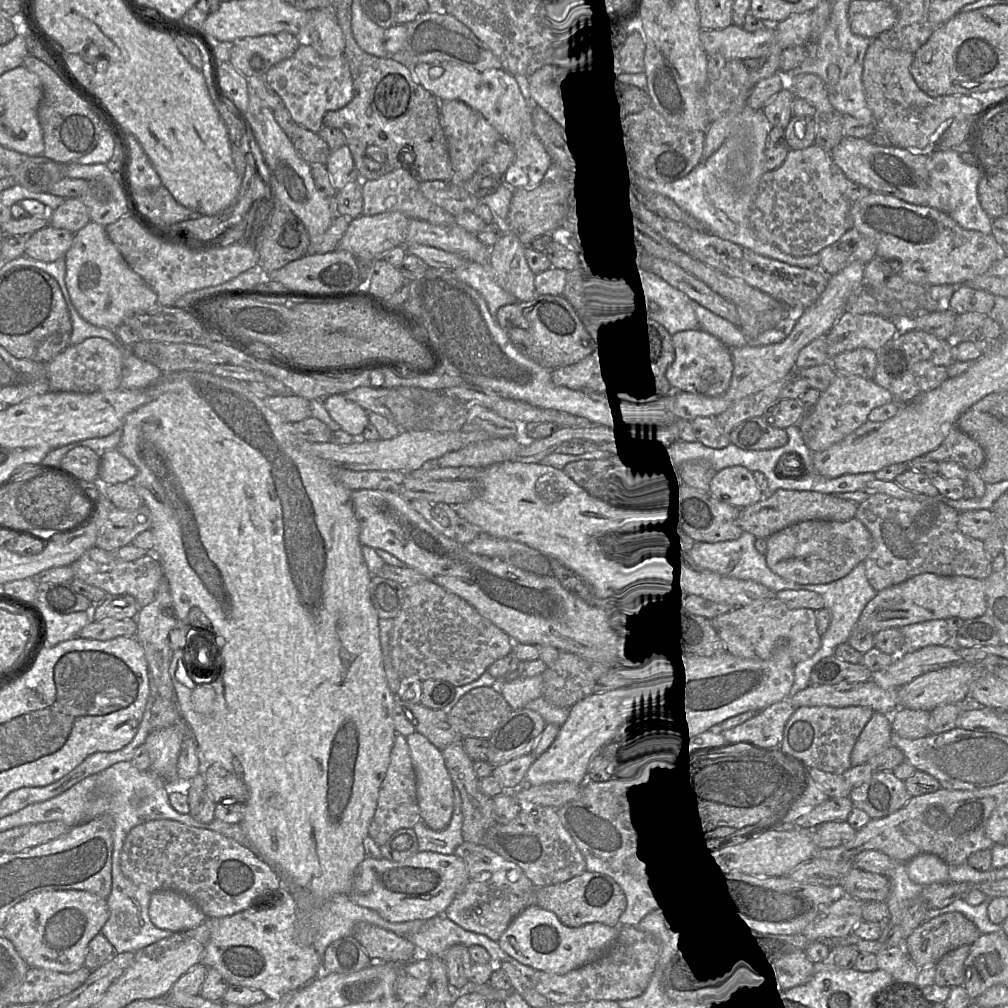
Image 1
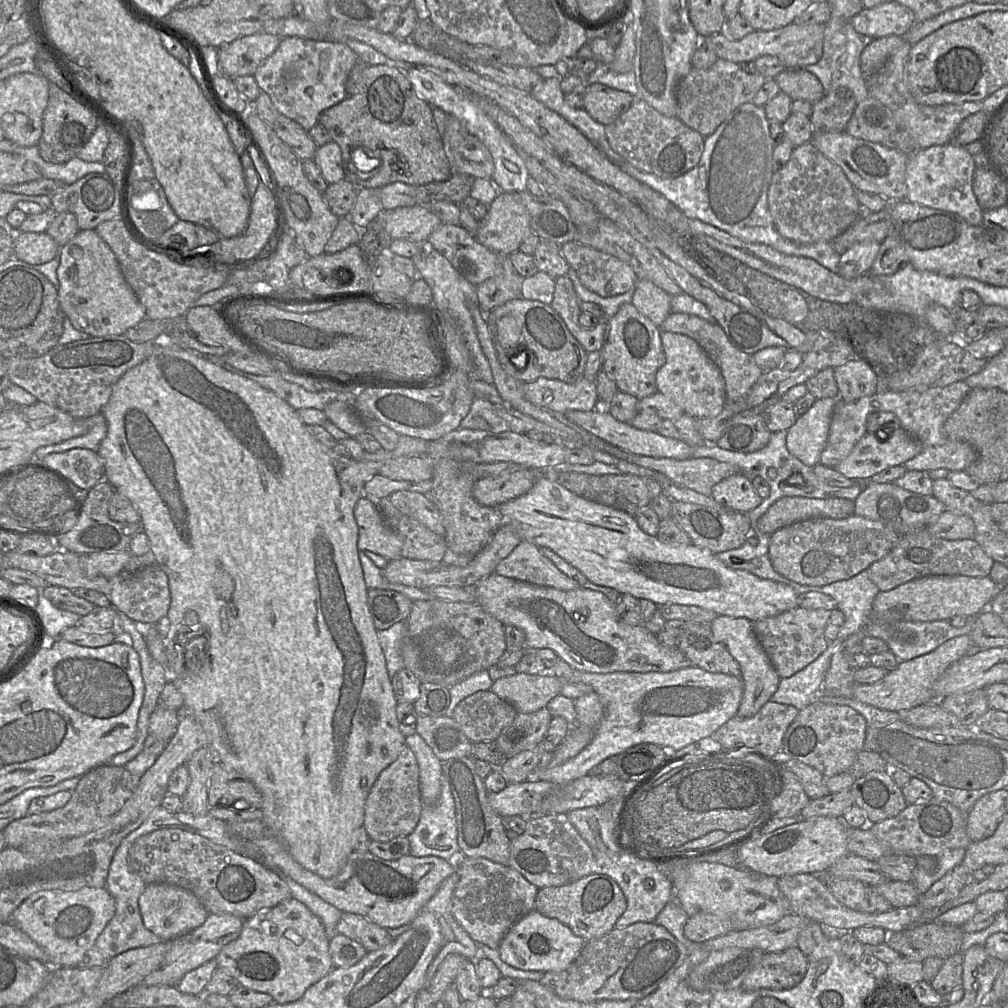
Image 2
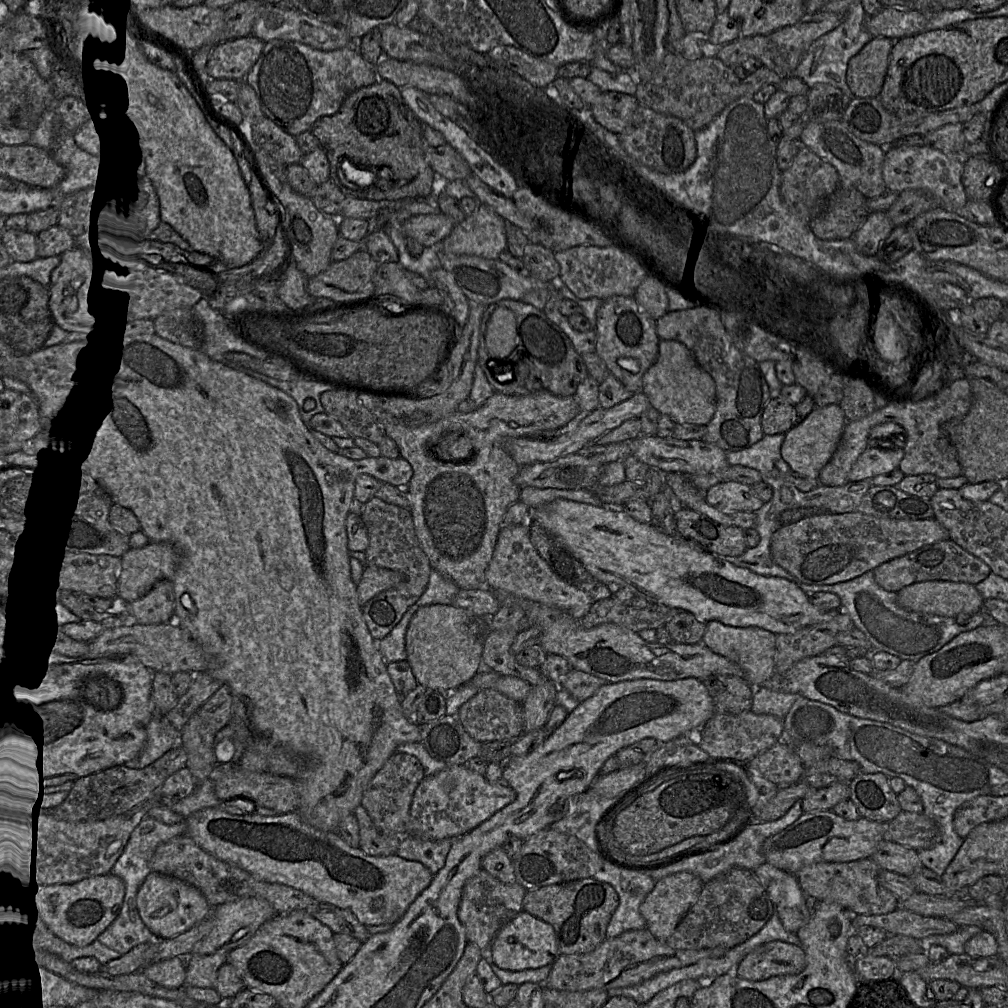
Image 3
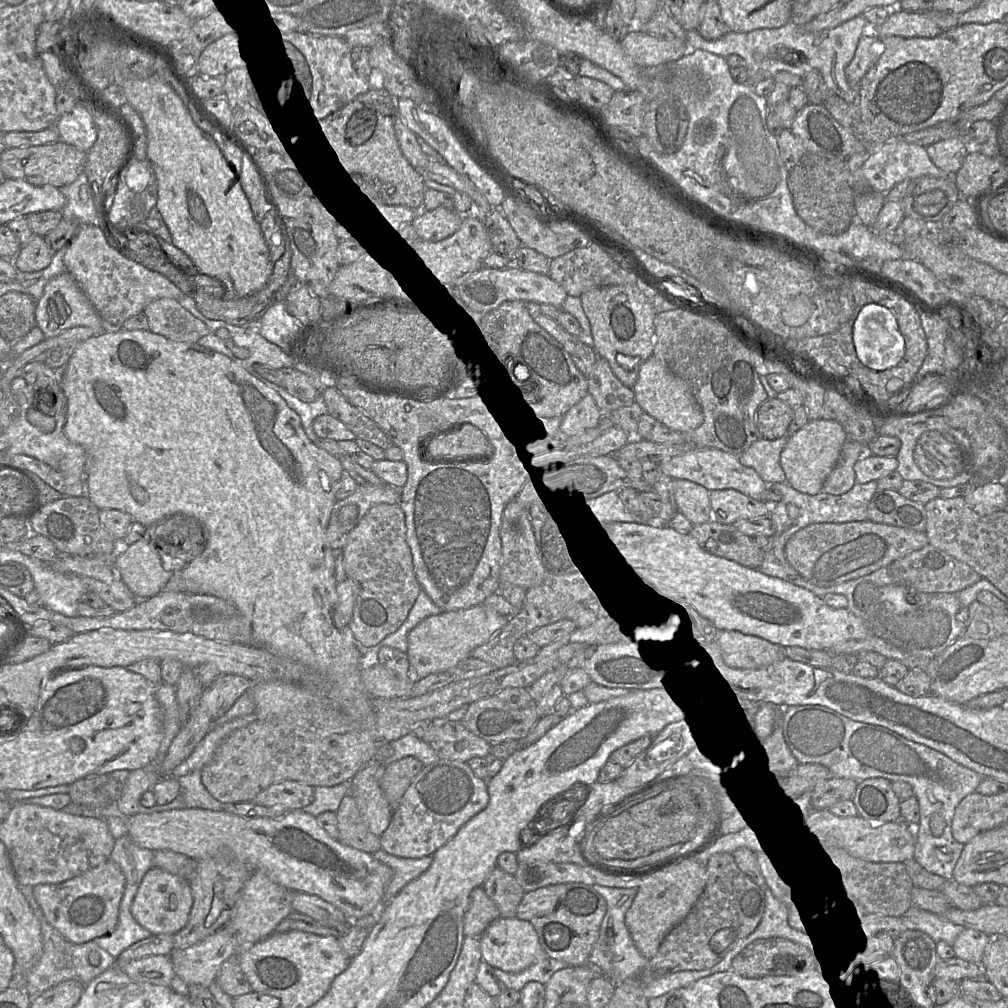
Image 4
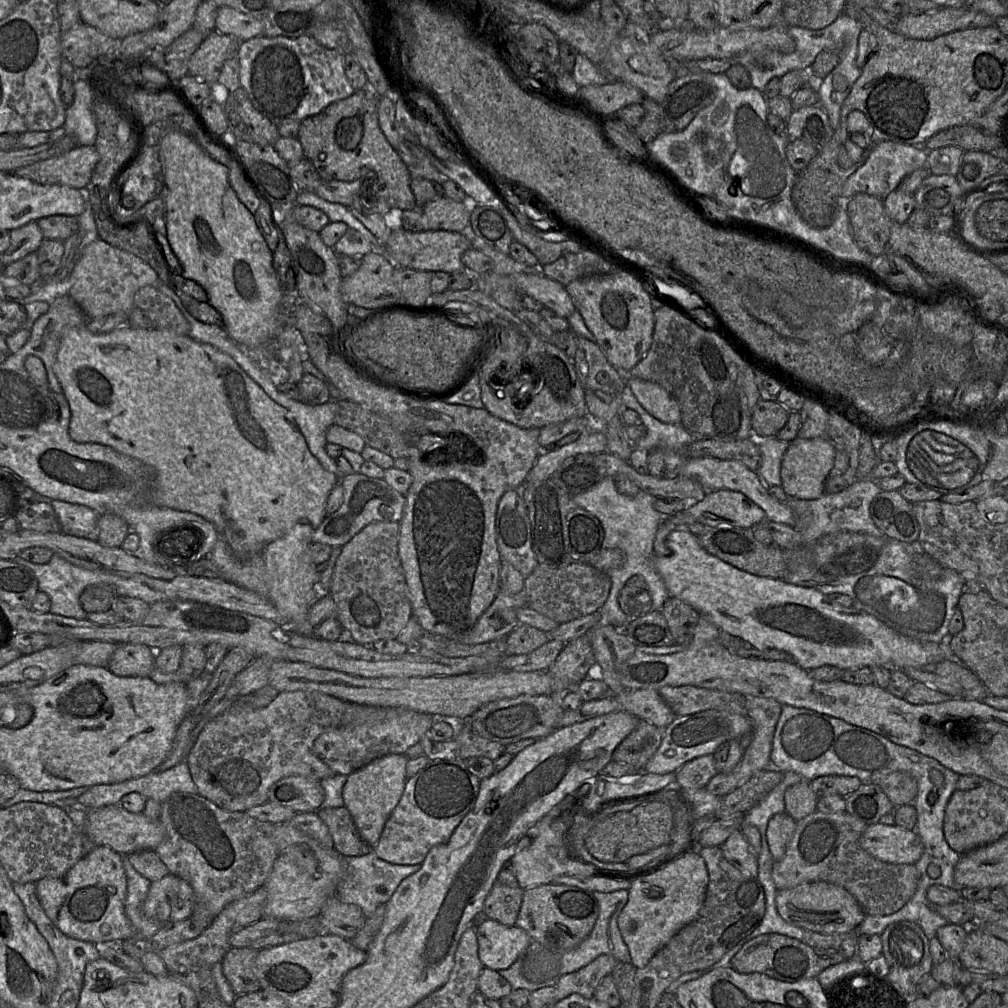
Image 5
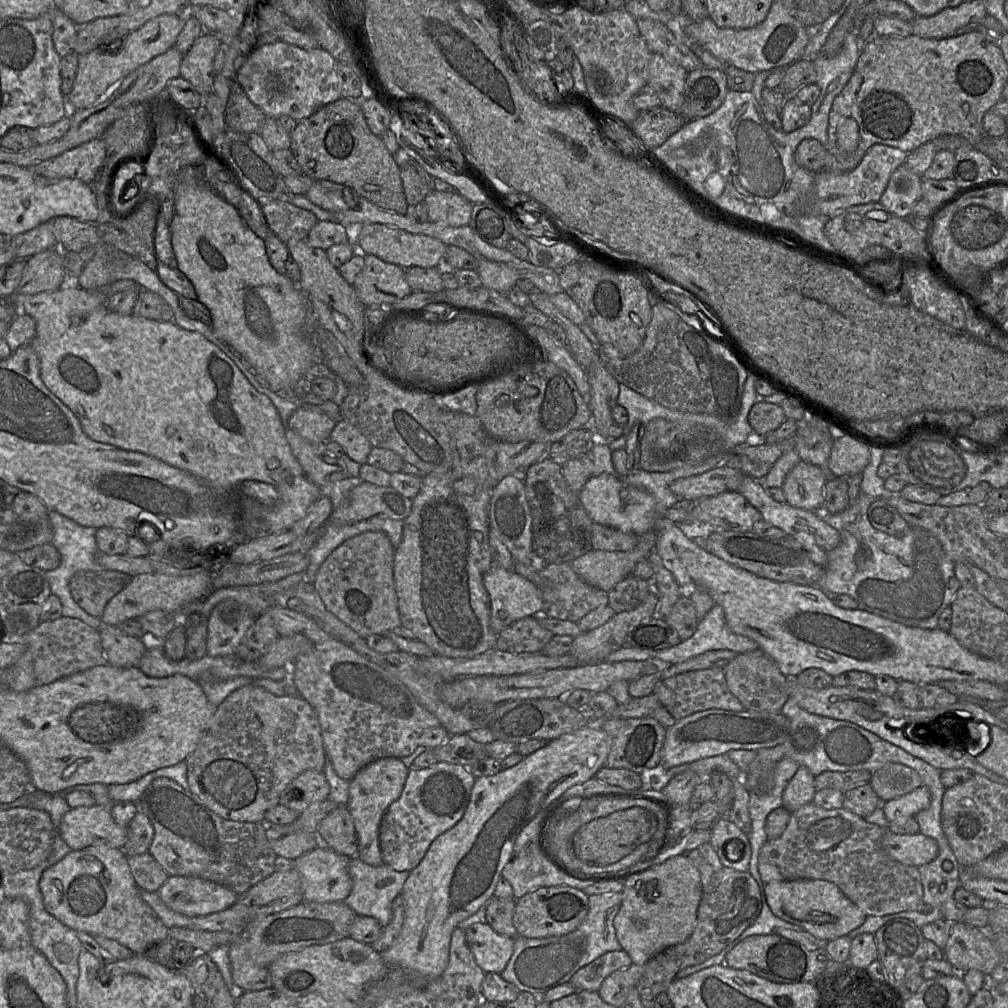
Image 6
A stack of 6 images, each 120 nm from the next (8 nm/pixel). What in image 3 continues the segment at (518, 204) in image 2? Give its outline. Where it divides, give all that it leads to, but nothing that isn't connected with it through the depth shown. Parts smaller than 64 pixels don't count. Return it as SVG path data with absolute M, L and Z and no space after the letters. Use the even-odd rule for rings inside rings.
M480 204L470 216L457 223L448 237L436 247L453 255L498 259L506 250L506 221L489 206Z

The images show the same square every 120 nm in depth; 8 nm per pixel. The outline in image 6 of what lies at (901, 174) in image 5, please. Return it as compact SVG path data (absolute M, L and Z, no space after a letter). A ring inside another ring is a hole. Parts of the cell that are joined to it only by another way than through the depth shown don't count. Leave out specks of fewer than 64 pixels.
M883 144L873 145L857 167L846 173L818 172L814 175L814 189L819 213L835 217L845 209L860 204L879 202L890 176L906 160L908 153Z

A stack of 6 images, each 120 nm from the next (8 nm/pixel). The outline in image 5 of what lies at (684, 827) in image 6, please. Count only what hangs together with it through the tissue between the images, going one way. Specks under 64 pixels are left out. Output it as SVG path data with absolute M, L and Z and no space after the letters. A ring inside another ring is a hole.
M714 756L696 757L682 765L675 773L675 784L679 788L680 796L693 807L693 834L698 838L704 829L719 819L721 797L705 789L709 780L718 774Z

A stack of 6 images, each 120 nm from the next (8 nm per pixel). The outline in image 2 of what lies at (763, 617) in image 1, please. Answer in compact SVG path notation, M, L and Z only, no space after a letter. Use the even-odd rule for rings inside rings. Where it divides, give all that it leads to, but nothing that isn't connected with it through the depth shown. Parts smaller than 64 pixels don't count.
M796 607L779 615L753 622L753 630L780 679L787 678L817 659L827 648L824 630L830 612Z

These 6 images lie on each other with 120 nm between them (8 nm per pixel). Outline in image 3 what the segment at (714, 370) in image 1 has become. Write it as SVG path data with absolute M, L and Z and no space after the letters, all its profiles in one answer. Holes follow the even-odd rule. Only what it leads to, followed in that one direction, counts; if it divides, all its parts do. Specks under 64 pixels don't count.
M660 340L656 362L643 376L642 390L650 404L660 414L669 416L676 424L707 425L716 410L716 387L713 378L699 366L692 352L676 340Z

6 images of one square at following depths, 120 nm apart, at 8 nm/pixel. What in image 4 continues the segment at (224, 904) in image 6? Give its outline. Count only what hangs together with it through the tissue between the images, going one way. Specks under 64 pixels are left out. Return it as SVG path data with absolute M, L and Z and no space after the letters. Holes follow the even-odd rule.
M152 867L144 876L131 906L133 918L153 935L176 934L188 923L193 896L188 881L160 868Z

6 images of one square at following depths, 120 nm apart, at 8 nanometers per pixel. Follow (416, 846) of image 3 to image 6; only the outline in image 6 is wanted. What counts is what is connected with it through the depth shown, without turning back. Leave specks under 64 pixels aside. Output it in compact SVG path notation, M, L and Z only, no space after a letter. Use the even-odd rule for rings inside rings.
M357 856L350 858L348 871L353 886L350 894L343 902L357 915L375 918L382 927L388 925L393 917L392 903L401 894L410 871L396 871L385 863L380 866L371 866Z

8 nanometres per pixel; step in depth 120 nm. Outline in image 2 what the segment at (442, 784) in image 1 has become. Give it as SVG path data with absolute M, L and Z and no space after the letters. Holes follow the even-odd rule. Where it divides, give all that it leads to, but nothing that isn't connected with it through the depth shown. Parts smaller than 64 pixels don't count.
M418 734L405 739L413 751L419 767L419 785L423 805L433 805L441 791L442 762Z

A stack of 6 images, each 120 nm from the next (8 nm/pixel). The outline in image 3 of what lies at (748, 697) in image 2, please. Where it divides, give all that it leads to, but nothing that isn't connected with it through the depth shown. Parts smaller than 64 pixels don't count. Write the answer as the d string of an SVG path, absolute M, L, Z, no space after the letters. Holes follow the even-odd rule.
M718 621L707 623L702 643L714 653L727 658L738 665L745 674L748 683L757 688L776 675L776 635L758 627L733 627Z

